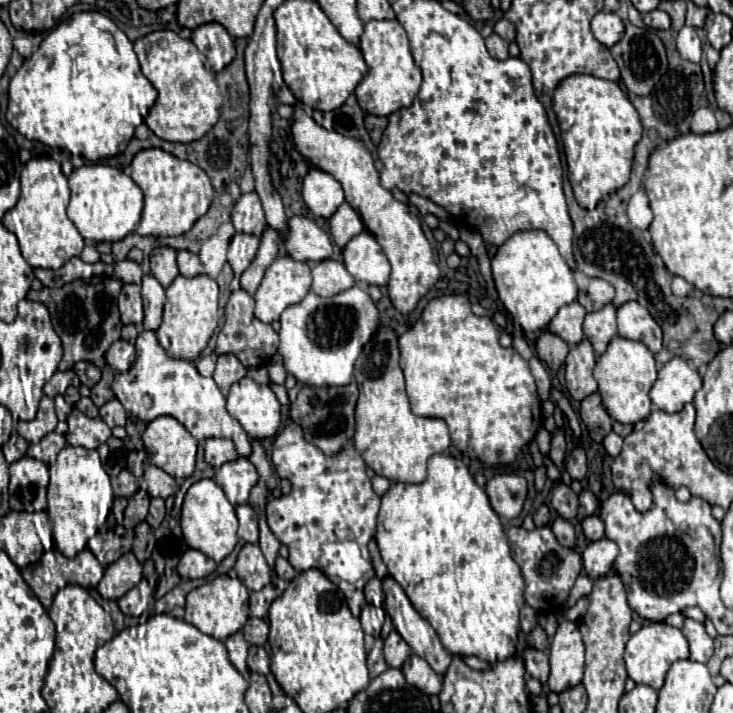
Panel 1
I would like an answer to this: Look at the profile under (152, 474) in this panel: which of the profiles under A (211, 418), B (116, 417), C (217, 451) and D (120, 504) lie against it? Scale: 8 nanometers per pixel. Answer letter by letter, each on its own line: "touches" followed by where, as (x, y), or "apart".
A: apart
B: apart
C: apart
D: apart

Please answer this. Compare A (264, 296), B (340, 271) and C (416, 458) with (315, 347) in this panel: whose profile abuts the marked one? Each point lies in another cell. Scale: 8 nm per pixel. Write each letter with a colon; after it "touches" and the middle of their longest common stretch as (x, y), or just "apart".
A: touches (293, 304)
B: touches (321, 296)
C: touches (361, 350)

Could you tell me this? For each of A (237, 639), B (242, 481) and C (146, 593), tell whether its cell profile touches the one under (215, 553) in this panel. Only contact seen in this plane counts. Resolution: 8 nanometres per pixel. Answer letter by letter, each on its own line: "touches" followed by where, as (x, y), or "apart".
A: apart
B: touches (223, 492)
C: apart

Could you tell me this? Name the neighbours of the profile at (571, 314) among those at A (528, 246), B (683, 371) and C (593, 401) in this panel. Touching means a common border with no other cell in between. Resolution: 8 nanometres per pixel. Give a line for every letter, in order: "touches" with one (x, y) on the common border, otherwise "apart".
A: touches (557, 312)
B: apart
C: apart

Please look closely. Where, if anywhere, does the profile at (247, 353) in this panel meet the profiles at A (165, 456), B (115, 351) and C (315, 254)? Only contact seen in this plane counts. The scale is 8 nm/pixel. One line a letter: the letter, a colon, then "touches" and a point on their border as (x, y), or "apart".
A: apart
B: apart
C: apart

